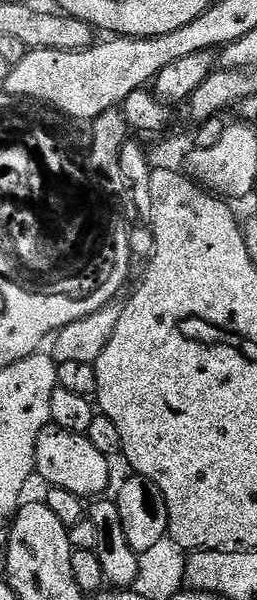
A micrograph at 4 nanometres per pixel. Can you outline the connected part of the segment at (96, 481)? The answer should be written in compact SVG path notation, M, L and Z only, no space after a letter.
M53 424L45 426L36 440L34 469L37 477L42 477L47 487L64 488L64 492L72 492L83 500L93 500L109 491L106 489L110 486L110 462L107 454L98 451L85 434Z

